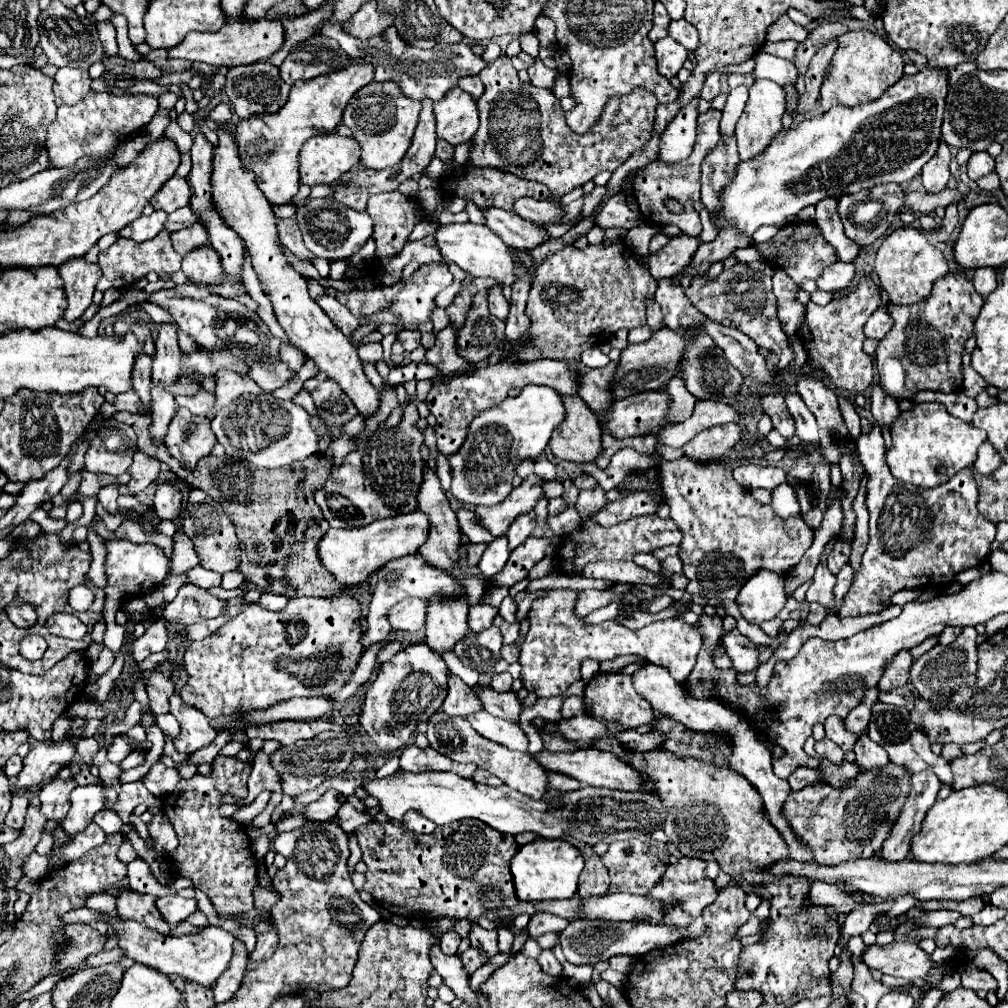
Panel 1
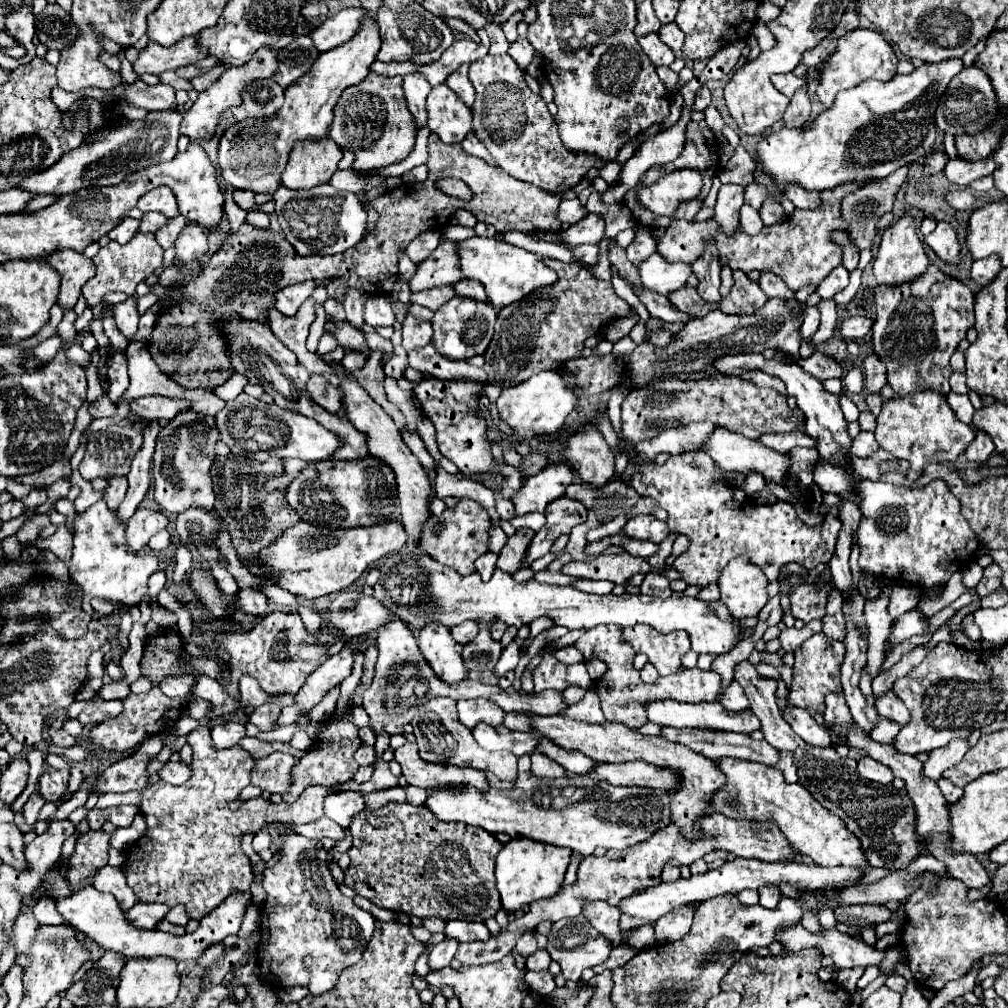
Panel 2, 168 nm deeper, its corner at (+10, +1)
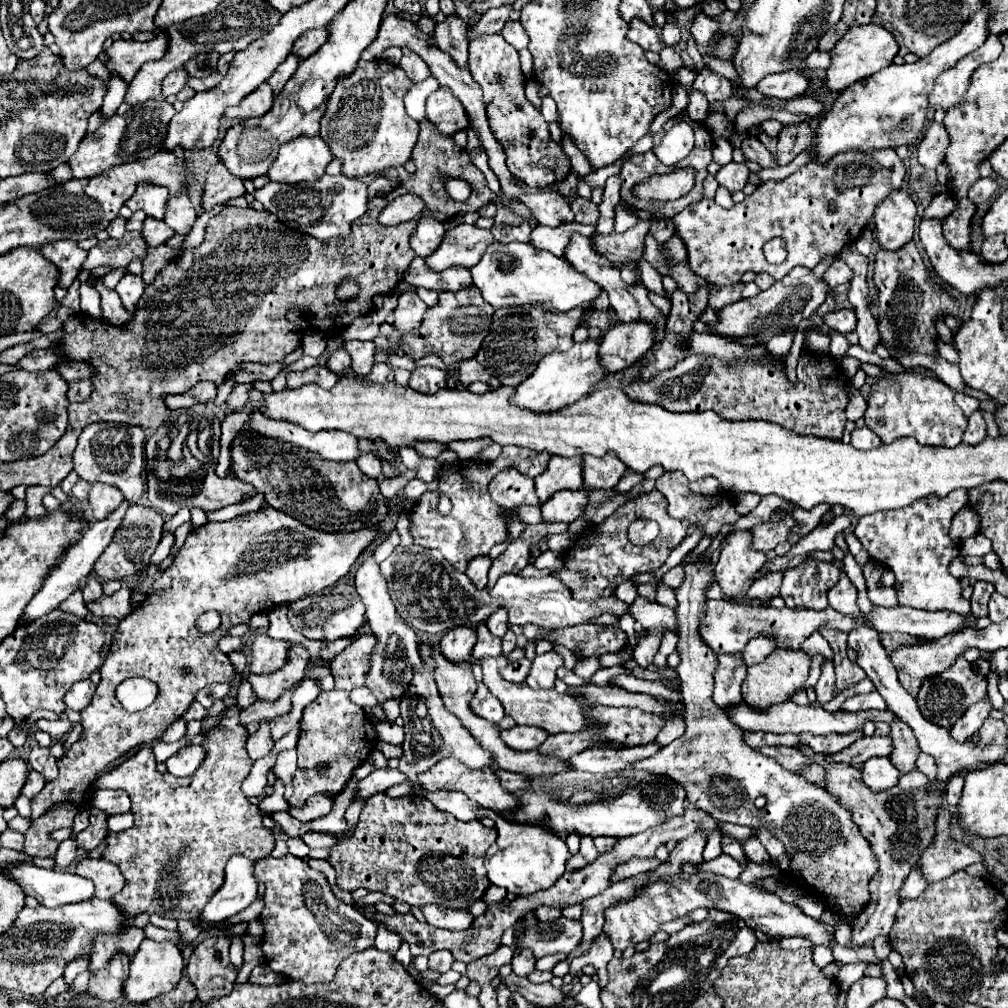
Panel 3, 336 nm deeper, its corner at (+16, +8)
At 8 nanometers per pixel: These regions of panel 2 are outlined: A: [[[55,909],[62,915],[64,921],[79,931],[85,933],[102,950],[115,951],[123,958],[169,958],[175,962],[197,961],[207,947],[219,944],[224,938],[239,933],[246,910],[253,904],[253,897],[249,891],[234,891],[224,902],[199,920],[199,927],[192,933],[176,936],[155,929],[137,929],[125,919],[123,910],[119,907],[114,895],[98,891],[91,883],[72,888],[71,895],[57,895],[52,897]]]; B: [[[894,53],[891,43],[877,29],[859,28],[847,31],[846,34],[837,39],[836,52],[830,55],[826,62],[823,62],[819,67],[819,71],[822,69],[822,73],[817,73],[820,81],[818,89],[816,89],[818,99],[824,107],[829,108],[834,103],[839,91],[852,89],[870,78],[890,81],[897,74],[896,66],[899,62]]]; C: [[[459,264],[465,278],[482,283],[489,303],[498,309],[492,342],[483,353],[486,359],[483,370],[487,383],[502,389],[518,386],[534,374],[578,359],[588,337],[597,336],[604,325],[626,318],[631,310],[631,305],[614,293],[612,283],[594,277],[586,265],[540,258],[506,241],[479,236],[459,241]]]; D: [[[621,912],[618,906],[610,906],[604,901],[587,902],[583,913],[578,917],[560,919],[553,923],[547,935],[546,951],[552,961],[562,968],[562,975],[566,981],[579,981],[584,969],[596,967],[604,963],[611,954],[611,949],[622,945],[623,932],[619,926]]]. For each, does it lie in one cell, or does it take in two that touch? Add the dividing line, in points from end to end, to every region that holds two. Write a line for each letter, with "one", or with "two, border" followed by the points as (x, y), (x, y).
A: one
B: one
C: two, border (543, 258), (542, 261), (556, 273), (556, 280), (498, 309)
D: two, border (580, 914), (609, 942), (611, 948)

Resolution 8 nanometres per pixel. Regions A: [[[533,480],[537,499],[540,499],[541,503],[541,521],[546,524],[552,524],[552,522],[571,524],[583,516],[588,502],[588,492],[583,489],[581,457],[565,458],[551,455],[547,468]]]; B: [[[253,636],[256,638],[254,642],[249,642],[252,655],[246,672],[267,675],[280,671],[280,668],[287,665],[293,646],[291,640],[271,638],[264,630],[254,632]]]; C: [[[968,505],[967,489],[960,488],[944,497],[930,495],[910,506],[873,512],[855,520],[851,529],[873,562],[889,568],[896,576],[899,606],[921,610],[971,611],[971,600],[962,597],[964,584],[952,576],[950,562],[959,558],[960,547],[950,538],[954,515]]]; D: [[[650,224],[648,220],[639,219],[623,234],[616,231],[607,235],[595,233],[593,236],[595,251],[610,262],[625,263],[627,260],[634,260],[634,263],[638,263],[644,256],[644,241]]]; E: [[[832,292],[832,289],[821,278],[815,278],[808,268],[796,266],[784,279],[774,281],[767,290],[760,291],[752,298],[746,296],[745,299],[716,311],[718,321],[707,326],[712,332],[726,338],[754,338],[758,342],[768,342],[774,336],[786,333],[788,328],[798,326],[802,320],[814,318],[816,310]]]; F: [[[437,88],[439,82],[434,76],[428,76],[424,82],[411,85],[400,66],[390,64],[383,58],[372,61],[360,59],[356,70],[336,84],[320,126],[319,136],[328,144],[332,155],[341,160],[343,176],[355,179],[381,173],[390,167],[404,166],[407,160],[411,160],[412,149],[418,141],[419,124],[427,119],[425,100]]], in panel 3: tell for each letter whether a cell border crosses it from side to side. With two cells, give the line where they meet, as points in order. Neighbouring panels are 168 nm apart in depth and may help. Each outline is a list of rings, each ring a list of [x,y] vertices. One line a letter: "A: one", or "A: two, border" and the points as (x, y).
A: two, border (582, 489), (556, 491), (541, 503)
B: one
C: one
D: one
E: one
F: two, border (412, 85), (404, 93), (402, 99), (405, 111), (419, 123)

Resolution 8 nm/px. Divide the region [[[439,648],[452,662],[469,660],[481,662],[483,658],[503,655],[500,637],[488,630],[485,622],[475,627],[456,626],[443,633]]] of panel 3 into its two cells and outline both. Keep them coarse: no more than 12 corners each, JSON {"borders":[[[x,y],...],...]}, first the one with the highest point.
{"borders":[[[485,622],[475,625],[471,663],[503,655],[500,637]],[[456,626],[443,633],[439,648],[452,662],[470,659],[477,632]]]}

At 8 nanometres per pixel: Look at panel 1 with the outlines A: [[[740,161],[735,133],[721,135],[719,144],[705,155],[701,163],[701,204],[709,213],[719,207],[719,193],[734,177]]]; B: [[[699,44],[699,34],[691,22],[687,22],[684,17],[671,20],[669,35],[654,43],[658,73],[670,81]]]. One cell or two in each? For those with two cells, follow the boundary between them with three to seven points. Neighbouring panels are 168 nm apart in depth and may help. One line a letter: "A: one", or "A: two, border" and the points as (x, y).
A: one
B: two, border (668, 35), (675, 39), (690, 54)

